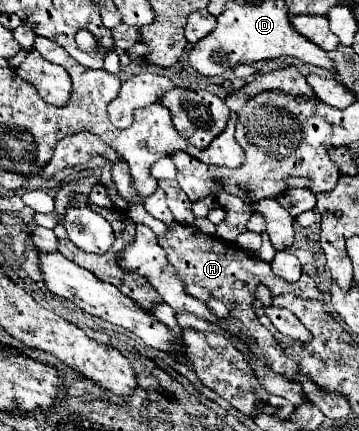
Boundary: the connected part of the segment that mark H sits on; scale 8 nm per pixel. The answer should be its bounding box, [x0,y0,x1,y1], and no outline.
[157,222,319,376]

